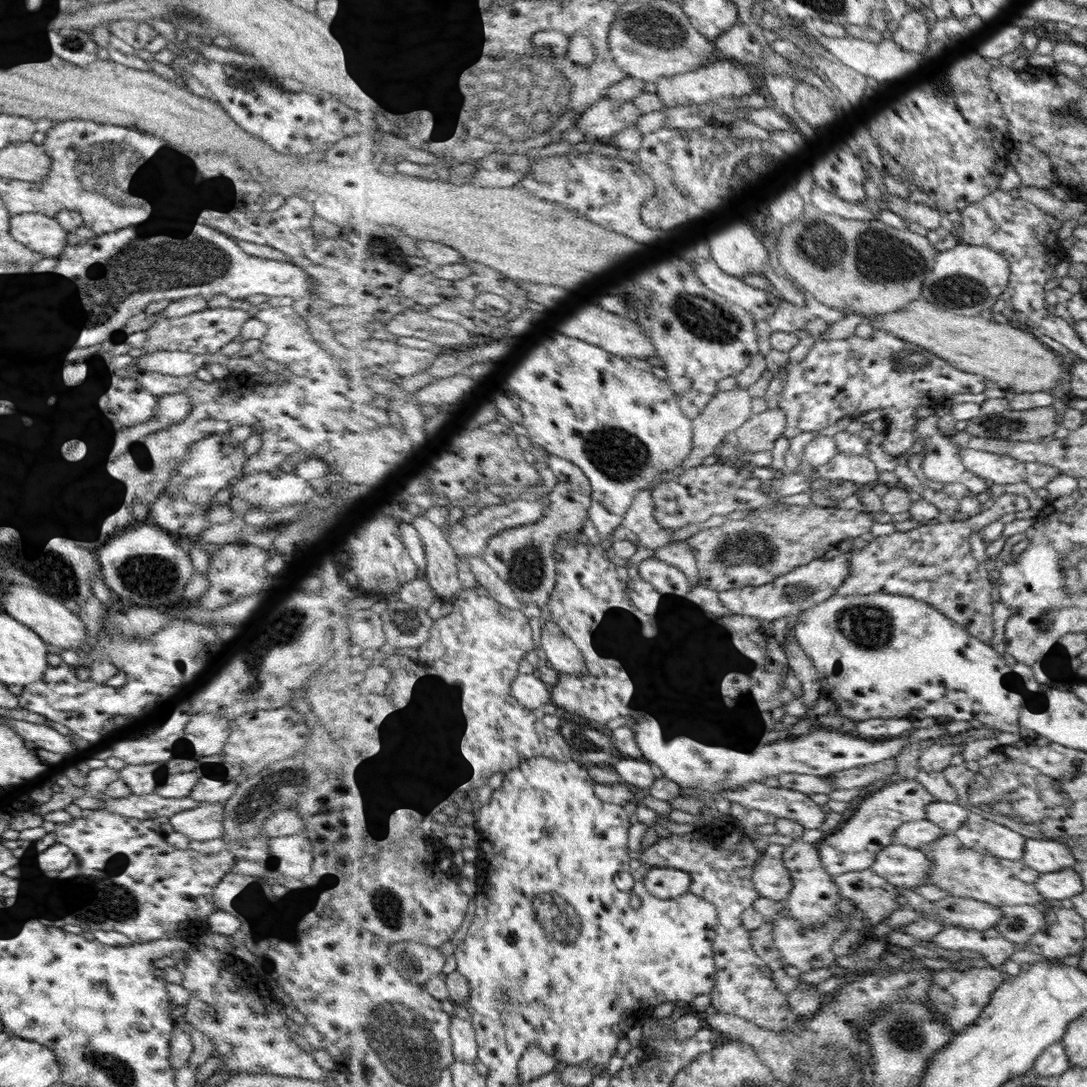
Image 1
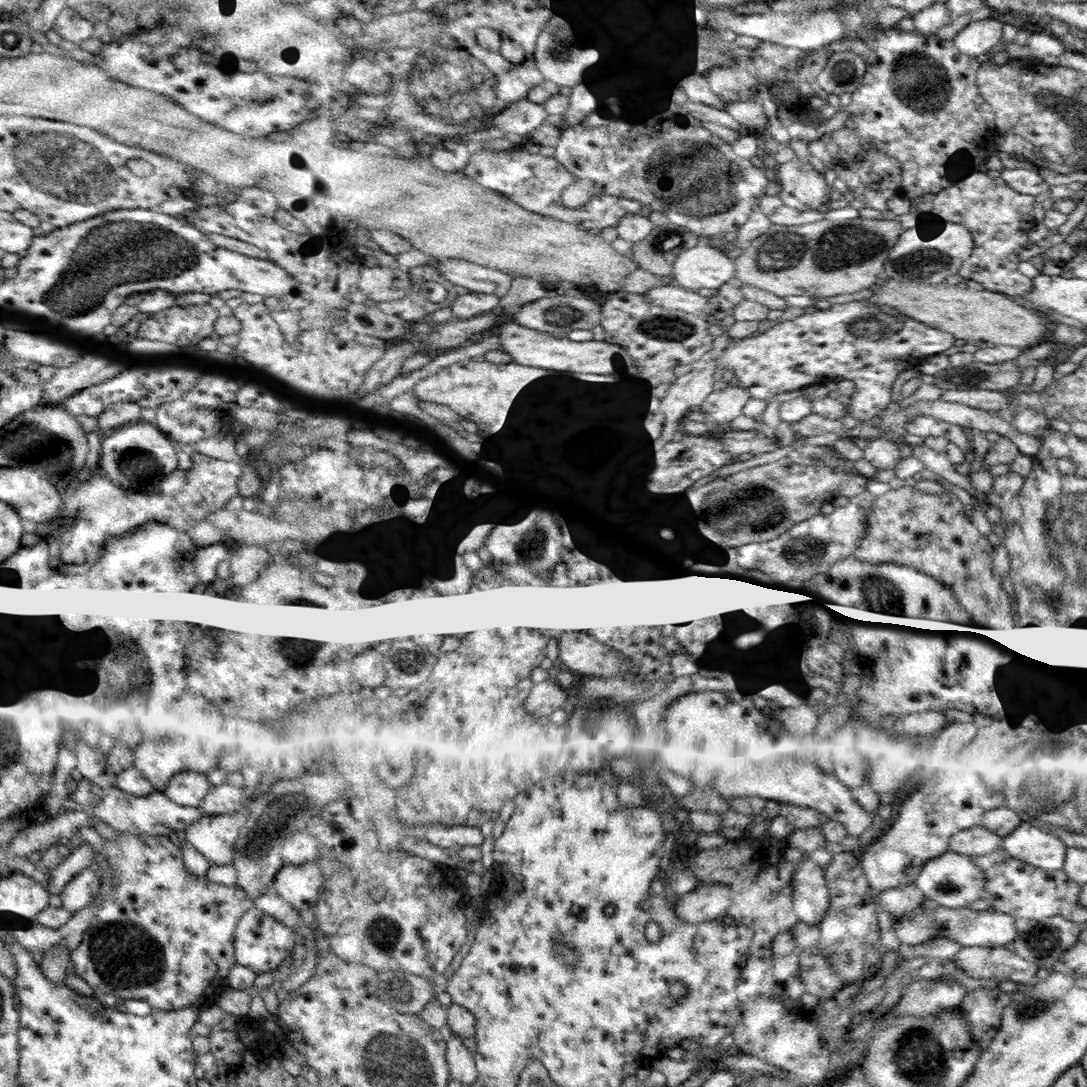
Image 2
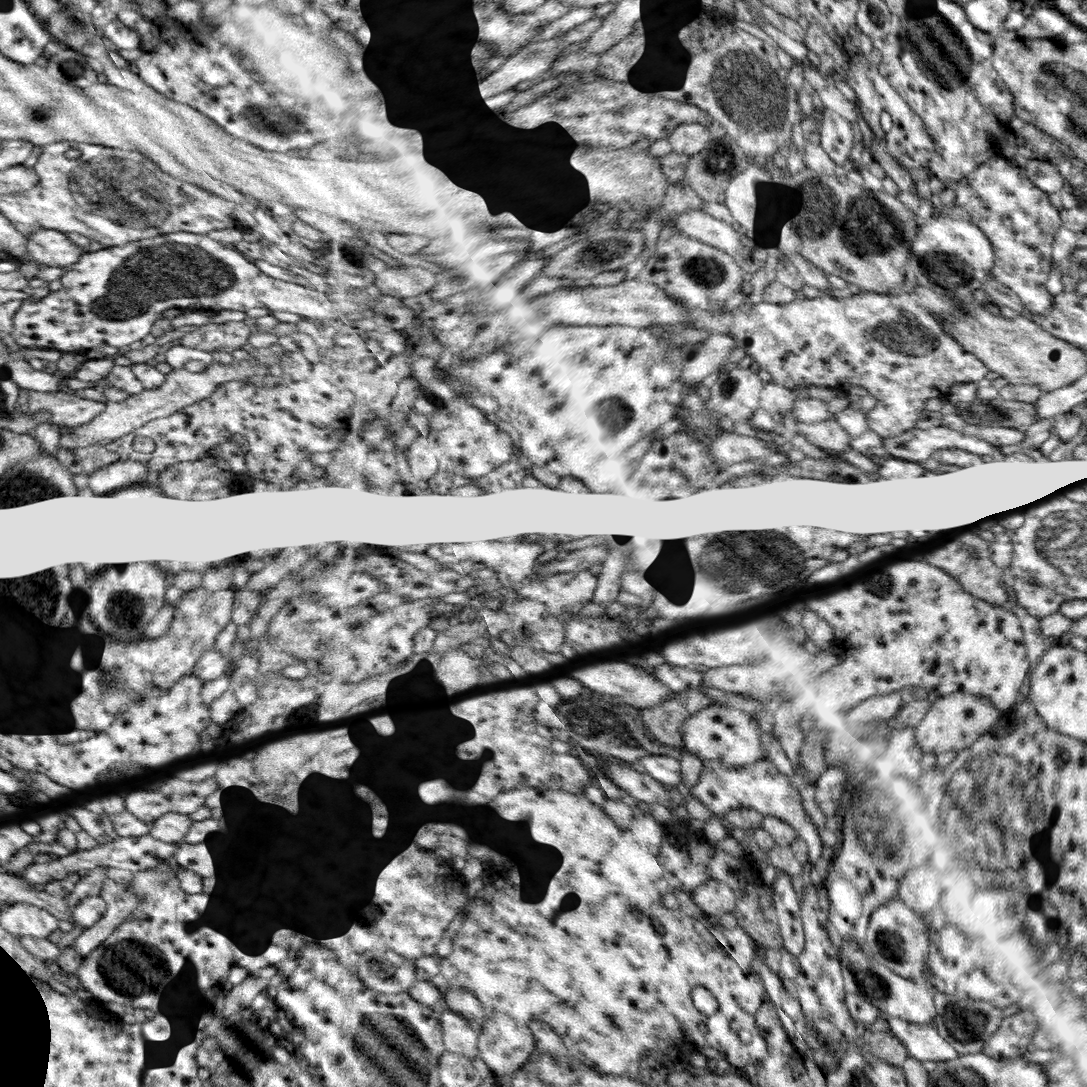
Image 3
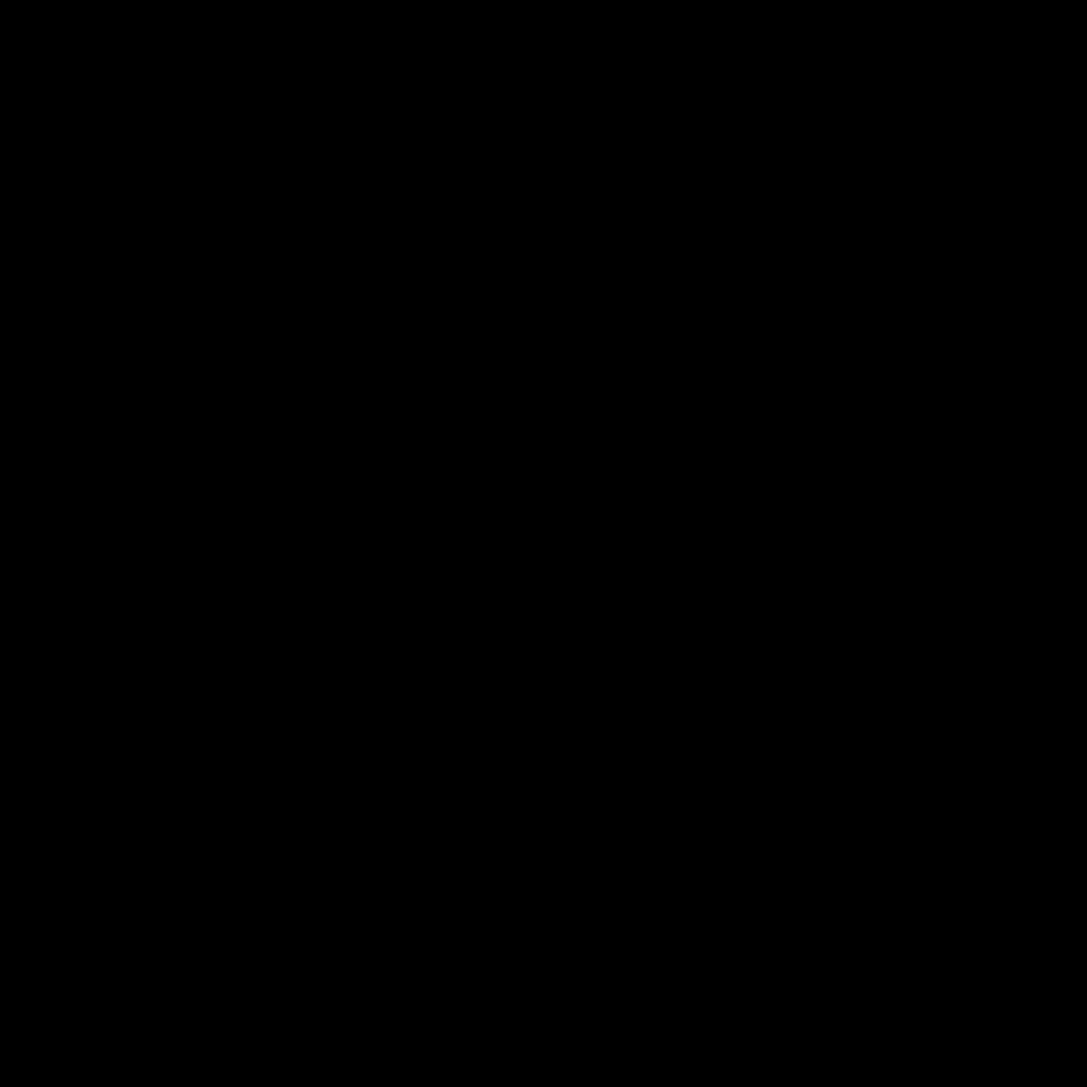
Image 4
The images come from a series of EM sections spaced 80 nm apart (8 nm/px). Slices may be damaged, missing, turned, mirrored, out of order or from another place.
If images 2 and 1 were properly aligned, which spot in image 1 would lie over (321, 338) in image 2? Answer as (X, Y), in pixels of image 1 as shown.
(357, 337)

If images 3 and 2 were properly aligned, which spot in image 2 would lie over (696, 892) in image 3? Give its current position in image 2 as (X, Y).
(691, 898)

